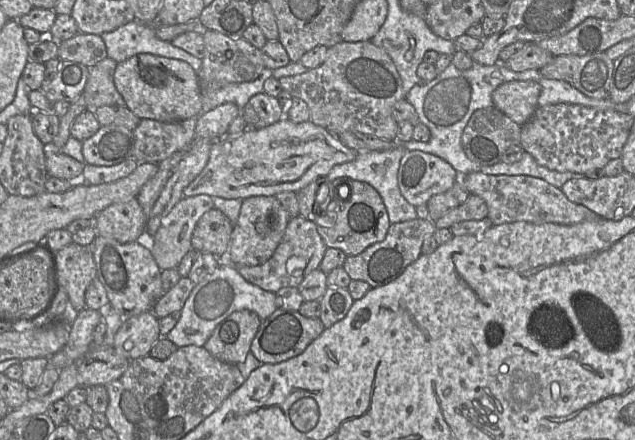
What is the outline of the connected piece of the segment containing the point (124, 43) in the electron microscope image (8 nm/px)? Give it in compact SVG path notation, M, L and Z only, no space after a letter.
M132 21L100 36L105 43L107 57L117 63L146 53L184 61L196 74L201 69L202 59L174 47L170 42L160 40L156 36L154 25Z

